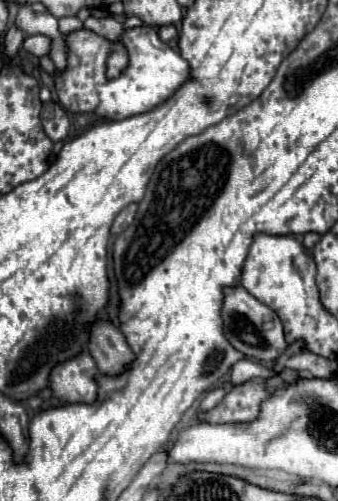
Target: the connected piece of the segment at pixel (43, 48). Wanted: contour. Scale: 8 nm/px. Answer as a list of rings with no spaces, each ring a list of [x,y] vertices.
[[[34,34],[34,36],[26,36],[22,48],[34,56],[44,56],[50,50],[50,38],[42,36],[42,34]]]

